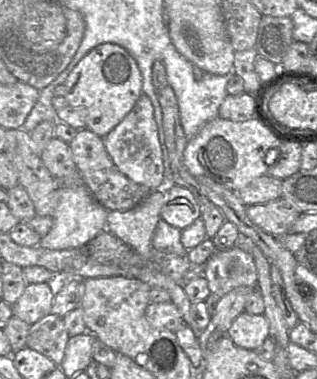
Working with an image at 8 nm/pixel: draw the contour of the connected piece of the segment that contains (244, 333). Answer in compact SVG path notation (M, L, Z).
M243 312L234 319L226 335L236 346L254 351L269 338L269 323L264 314Z

